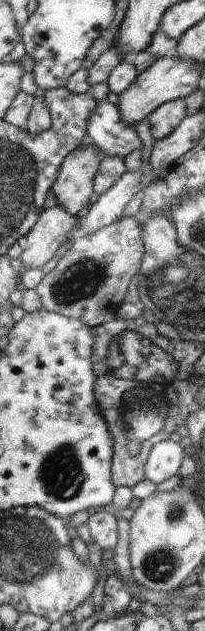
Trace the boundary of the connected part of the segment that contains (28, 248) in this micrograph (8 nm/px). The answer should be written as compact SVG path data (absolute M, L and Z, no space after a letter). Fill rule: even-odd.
M56 206L45 211L38 224L21 239L23 252L19 258L28 265L28 269L37 269L37 267L47 265L49 261L53 261L57 257L59 249L66 241L65 235L77 228L78 224L77 220L65 208Z

